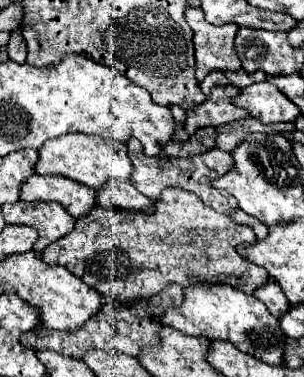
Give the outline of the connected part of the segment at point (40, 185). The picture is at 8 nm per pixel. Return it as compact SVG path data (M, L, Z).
M31 174L31 180L21 184L19 198L25 202L59 202L73 218L87 216L87 212L97 204L93 188L59 174Z

